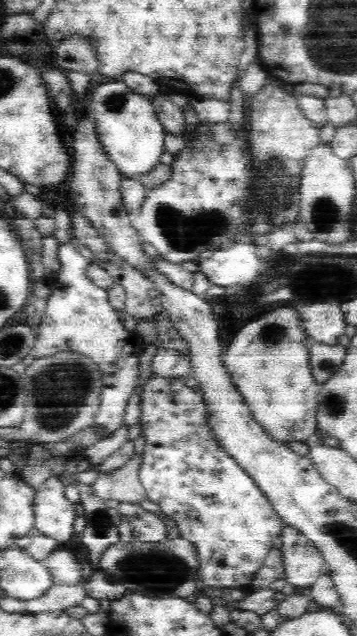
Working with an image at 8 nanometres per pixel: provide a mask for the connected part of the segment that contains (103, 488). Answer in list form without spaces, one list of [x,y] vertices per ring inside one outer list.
[[[134,455],[126,465],[112,473],[100,473],[91,486],[91,491],[98,499],[116,499],[119,502],[139,503],[147,499],[147,494],[139,478],[140,455]]]

